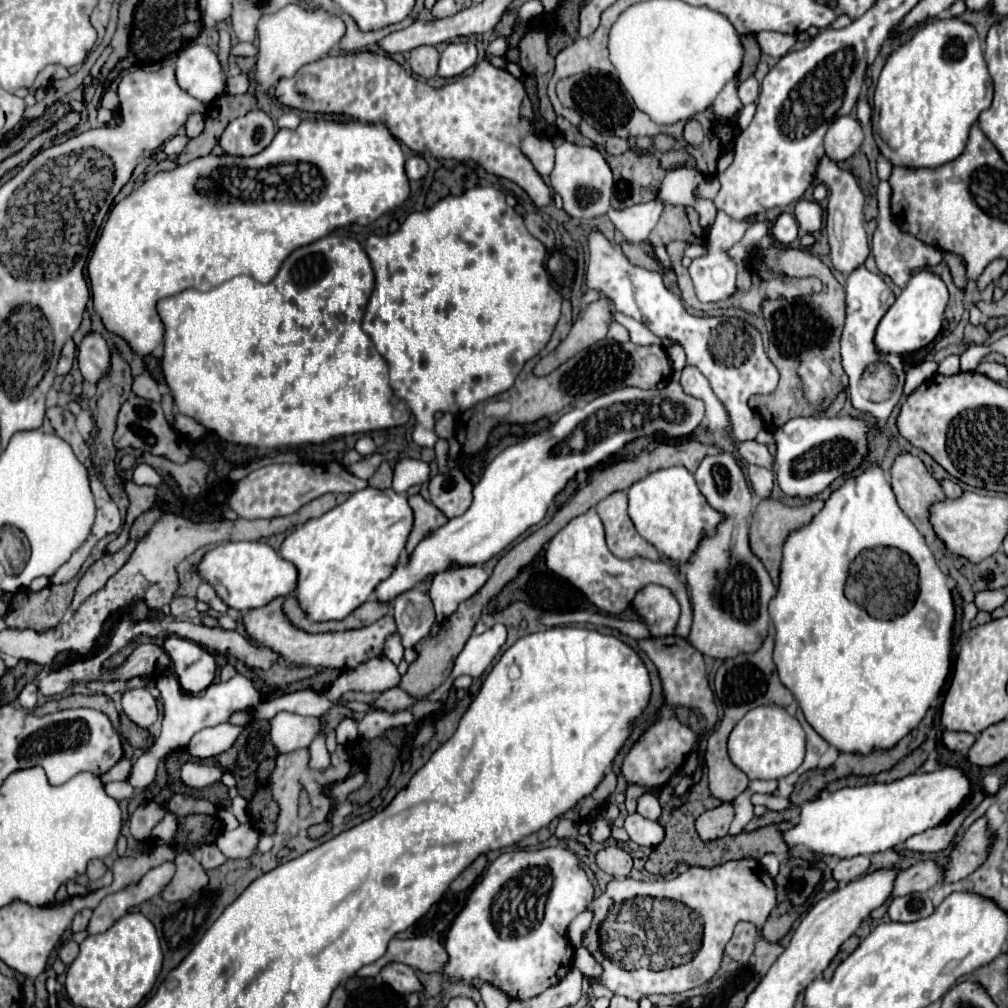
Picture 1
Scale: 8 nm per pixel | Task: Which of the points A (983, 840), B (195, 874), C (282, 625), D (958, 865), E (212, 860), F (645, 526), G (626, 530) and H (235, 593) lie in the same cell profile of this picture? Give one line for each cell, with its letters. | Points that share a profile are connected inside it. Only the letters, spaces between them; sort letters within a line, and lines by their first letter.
A D
B
C
E
F
G
H

